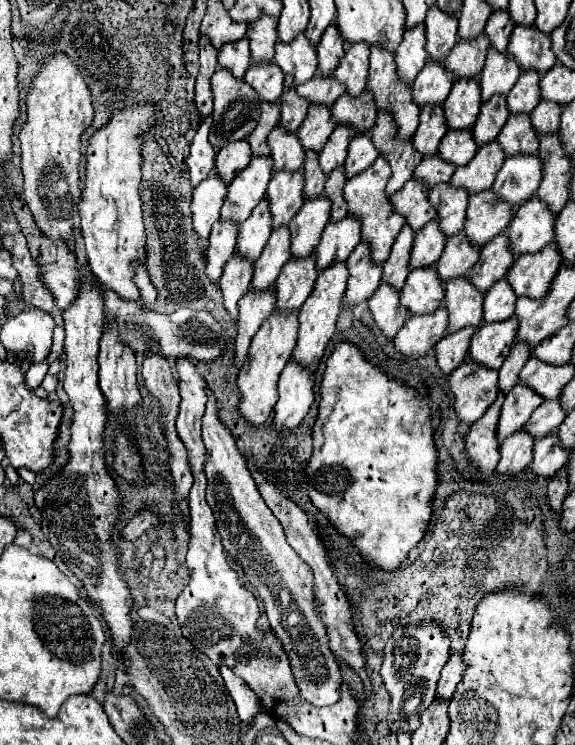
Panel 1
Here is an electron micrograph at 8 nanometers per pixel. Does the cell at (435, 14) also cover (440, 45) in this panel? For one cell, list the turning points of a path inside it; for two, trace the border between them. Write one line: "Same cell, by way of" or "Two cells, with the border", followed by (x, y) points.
Same cell, by way of (436, 38)

